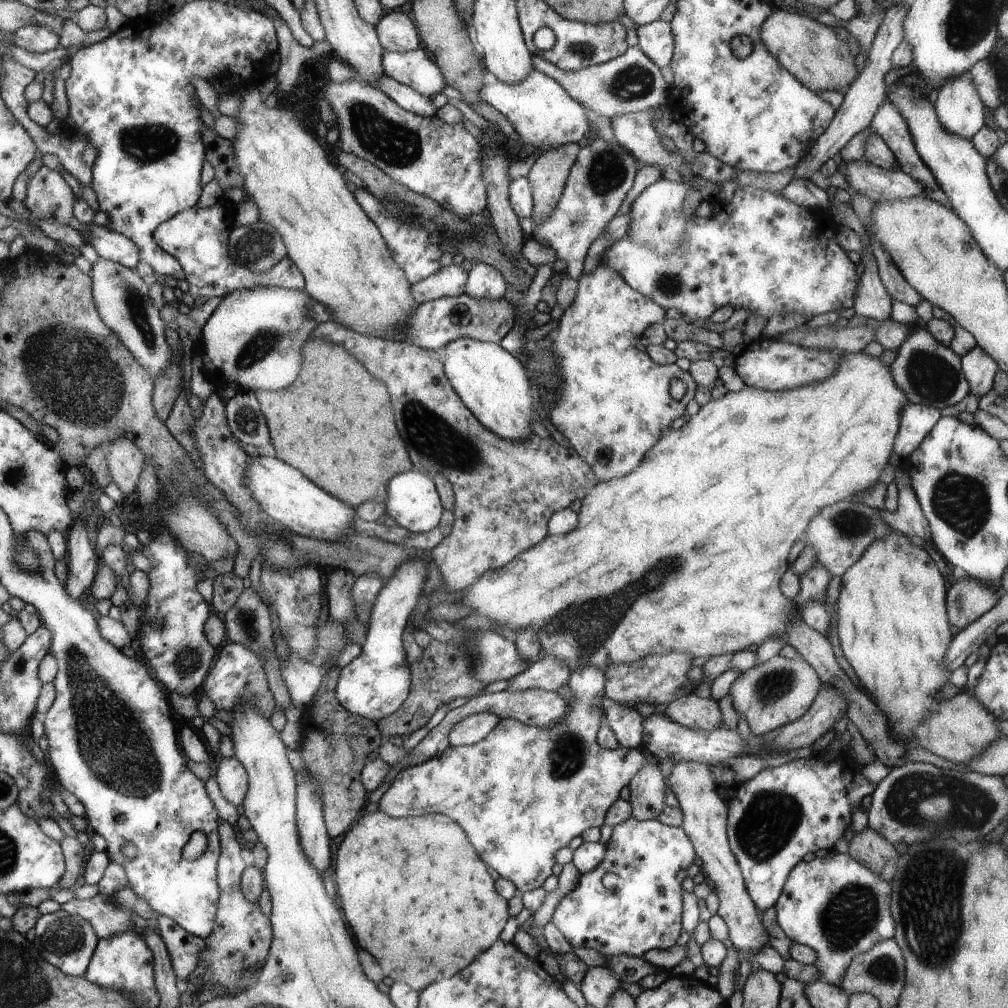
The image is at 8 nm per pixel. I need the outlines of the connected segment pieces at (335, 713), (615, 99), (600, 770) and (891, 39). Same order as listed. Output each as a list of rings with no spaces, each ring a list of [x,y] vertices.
[[[335,665],[325,670],[322,684],[316,694],[312,706],[306,706],[301,714],[300,748],[302,760],[306,762],[306,770],[312,778],[316,778],[324,803],[324,820],[327,832],[333,839],[341,839],[350,828],[350,824],[360,816],[360,810],[366,802],[366,790],[362,781],[363,768],[371,752],[382,742],[382,733],[375,722],[367,717],[356,716],[340,704],[335,694],[339,682],[340,668]]]
[[[637,46],[628,48],[623,55],[606,63],[591,65],[574,72],[558,68],[555,64],[540,58],[540,55],[532,57],[532,64],[534,69],[563,85],[584,108],[600,116],[611,118],[628,113],[639,113],[662,104],[666,105],[668,99],[670,85],[662,77],[661,68]]]
[[[583,666],[576,668],[571,672],[568,685],[572,689],[572,700],[568,702],[568,716],[564,716],[564,720],[558,726],[552,728],[536,728],[536,726],[526,726],[514,719],[500,719],[498,725],[488,736],[480,742],[472,745],[462,745],[454,747],[449,745],[444,752],[436,755],[422,764],[400,770],[388,790],[380,792],[376,796],[378,808],[388,814],[388,816],[424,816],[424,814],[443,814],[452,816],[452,820],[456,820],[458,824],[464,824],[464,828],[468,828],[468,836],[472,836],[472,844],[476,844],[476,848],[480,848],[480,856],[484,856],[484,860],[488,860],[488,866],[492,866],[502,878],[509,880],[514,884],[521,893],[528,890],[535,890],[542,886],[542,882],[552,874],[554,868],[554,852],[562,846],[568,846],[568,842],[576,836],[580,836],[584,830],[588,830],[590,826],[601,827],[606,819],[607,812],[612,804],[619,800],[620,790],[643,770],[644,764],[648,764],[648,756],[644,756],[642,748],[624,748],[618,746],[616,750],[604,749],[598,741],[600,726],[603,726],[602,713],[605,712],[602,706],[602,698],[605,697],[607,677],[605,672],[594,666]]]
[[[908,3],[896,4],[892,8],[884,10],[884,20],[878,28],[874,40],[870,42],[870,50],[863,70],[859,72],[855,81],[850,88],[844,92],[844,99],[841,106],[835,110],[835,118],[832,119],[830,127],[822,136],[816,140],[814,146],[804,158],[802,162],[795,167],[794,179],[811,181],[812,176],[820,168],[828,162],[830,158],[835,158],[837,154],[843,150],[846,143],[858,132],[869,128],[872,119],[876,116],[876,112],[880,110],[880,106],[886,102],[886,84],[884,84],[885,75],[894,68],[891,64],[891,56],[894,50],[900,46],[904,38],[904,20],[908,14]]]

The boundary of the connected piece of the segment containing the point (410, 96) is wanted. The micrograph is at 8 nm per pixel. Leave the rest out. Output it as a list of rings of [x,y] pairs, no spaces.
[[[382,76],[378,82],[378,88],[387,93],[392,100],[395,100],[404,110],[423,117],[431,117],[436,114],[436,106],[432,99],[422,96],[413,88],[402,84],[390,76]]]

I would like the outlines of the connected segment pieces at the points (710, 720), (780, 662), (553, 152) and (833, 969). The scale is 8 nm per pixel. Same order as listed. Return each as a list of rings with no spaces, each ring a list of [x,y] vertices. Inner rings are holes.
[[[692,692],[673,700],[664,713],[672,722],[678,722],[686,728],[710,732],[725,725],[718,703],[717,700],[701,698]]]
[[[778,654],[740,674],[732,682],[728,694],[738,716],[748,722],[754,736],[760,736],[806,715],[818,698],[823,683],[815,669],[804,659],[790,659]]]
[[[579,143],[564,144],[564,146],[560,146],[560,148],[543,150],[542,154],[536,158],[527,175],[528,180],[532,183],[532,192],[535,192],[535,208],[531,216],[534,225],[544,222],[548,216],[554,214],[582,145],[583,144]]]
[[[836,851],[824,858],[796,864],[788,876],[783,895],[775,904],[777,921],[793,943],[806,945],[816,952],[813,965],[818,968],[820,977],[840,987],[856,956],[895,936],[891,894],[891,884],[884,878],[849,854]]]

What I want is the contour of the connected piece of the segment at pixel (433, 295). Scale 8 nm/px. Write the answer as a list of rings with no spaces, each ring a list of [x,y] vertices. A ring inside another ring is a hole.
[[[461,265],[440,267],[435,275],[412,285],[412,296],[422,304],[439,298],[456,298],[465,292],[467,272]]]

